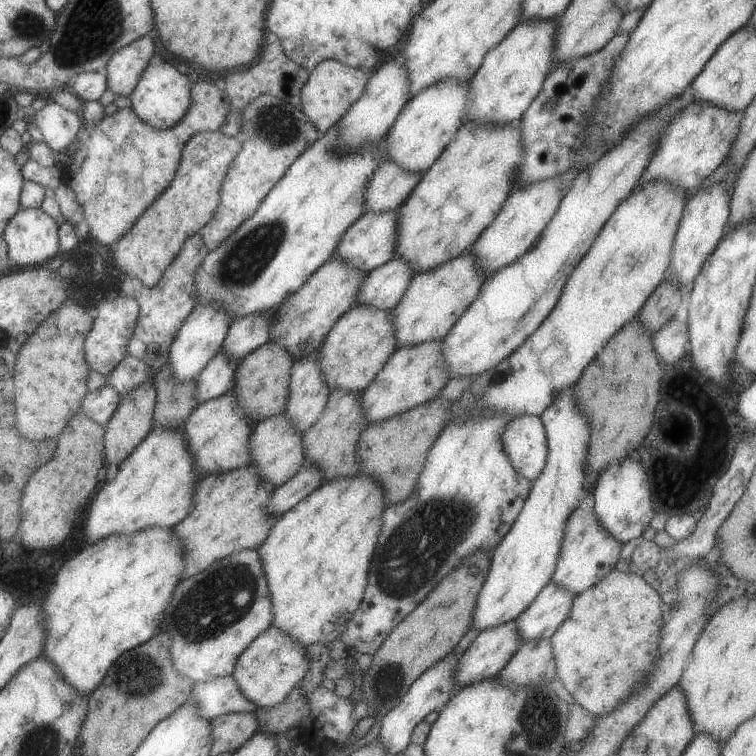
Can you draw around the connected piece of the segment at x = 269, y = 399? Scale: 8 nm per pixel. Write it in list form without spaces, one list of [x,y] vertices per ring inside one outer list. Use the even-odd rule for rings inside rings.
[[[270,341],[264,346],[256,348],[254,352],[250,352],[240,362],[238,370],[236,370],[236,378],[234,378],[234,390],[231,393],[238,400],[242,414],[246,414],[246,418],[253,425],[285,412],[290,372],[292,372],[294,362],[294,358],[290,358],[290,352],[284,346]]]

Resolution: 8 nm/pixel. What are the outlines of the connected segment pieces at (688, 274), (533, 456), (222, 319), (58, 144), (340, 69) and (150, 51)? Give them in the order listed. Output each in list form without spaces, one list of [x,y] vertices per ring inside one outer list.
[[[720,183],[700,190],[687,200],[684,214],[680,218],[678,232],[674,236],[670,264],[667,269],[669,278],[674,278],[674,282],[678,282],[682,292],[690,290],[693,286],[696,276],[706,263],[706,258],[714,252],[729,227],[730,200],[730,192],[726,192],[726,186]]]
[[[518,416],[502,430],[502,450],[518,474],[534,482],[544,470],[548,442],[538,416]]]
[[[214,304],[195,306],[195,310],[176,332],[174,342],[170,344],[168,364],[170,364],[172,376],[178,382],[196,379],[200,372],[208,366],[208,362],[221,351],[222,342],[228,334],[230,324],[232,324],[232,318],[226,314],[226,310],[222,306],[214,306]]]
[[[49,98],[46,106],[36,112],[34,118],[27,120],[40,129],[44,141],[56,153],[66,150],[72,144],[83,124],[75,111],[67,110]]]
[[[336,60],[320,62],[314,70],[309,72],[306,84],[300,90],[301,109],[318,132],[326,134],[333,128],[344,114],[354,105],[354,102],[362,96],[369,79],[360,68],[352,68]]]
[[[145,36],[118,50],[106,66],[106,84],[115,95],[130,97],[142,72],[156,54],[156,46],[150,36]]]

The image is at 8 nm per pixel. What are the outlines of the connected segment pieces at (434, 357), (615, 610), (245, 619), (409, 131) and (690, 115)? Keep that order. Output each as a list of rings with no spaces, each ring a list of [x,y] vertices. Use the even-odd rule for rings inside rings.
[[[442,339],[436,342],[422,342],[418,346],[397,348],[382,370],[376,374],[376,378],[360,394],[362,410],[366,414],[368,424],[390,420],[396,414],[412,410],[440,396],[440,392],[450,378],[446,368],[446,358],[440,352],[442,350],[440,346],[442,346]]]
[[[612,568],[606,578],[596,586],[578,594],[572,602],[568,618],[560,624],[550,638],[554,660],[556,662],[556,680],[564,687],[574,700],[592,714],[610,714],[632,690],[646,678],[648,670],[654,668],[658,660],[658,642],[664,622],[665,605],[658,592],[649,586],[640,576]]]
[[[242,550],[210,564],[199,574],[183,579],[164,610],[163,630],[170,636],[170,656],[174,670],[192,682],[209,682],[234,673],[238,658],[262,632],[272,625],[268,582],[257,550]]]
[[[446,78],[413,96],[406,102],[406,106],[402,108],[402,112],[398,114],[388,132],[388,160],[412,174],[414,172],[424,174],[438,160],[442,150],[455,140],[463,124],[462,116],[466,111],[468,94],[470,94],[470,80],[458,82],[456,78],[452,80]]]
[[[690,100],[682,110],[678,110],[678,114],[674,114],[674,118],[666,122],[666,130],[662,130],[662,136],[654,146],[654,156],[650,158],[650,164],[646,164],[638,188],[654,180],[664,180],[676,186],[678,190],[694,192],[706,183],[708,176],[713,174],[721,163],[725,163],[730,154],[730,146],[738,136],[743,117],[744,112],[734,114],[728,110],[720,110],[718,106],[708,106],[706,102],[702,104]]]

